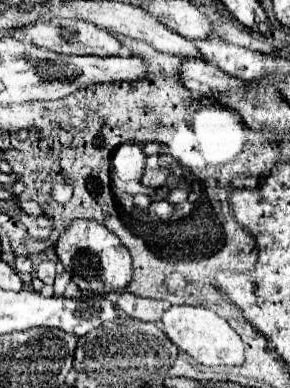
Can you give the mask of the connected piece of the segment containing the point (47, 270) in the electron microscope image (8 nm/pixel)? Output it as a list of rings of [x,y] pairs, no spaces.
[[[43,261],[39,267],[37,267],[37,277],[47,283],[47,285],[53,285],[53,279],[55,279],[55,263],[53,261]]]

